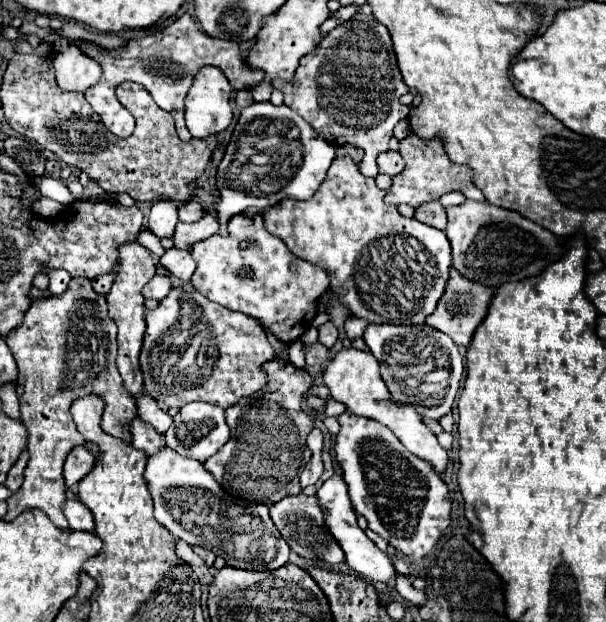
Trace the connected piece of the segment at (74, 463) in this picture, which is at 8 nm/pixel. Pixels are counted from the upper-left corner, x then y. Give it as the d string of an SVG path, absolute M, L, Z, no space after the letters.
M73 448L63 468L65 484L71 488L73 484L81 482L93 470L93 466L95 466L95 456L91 452L87 452L85 448Z

